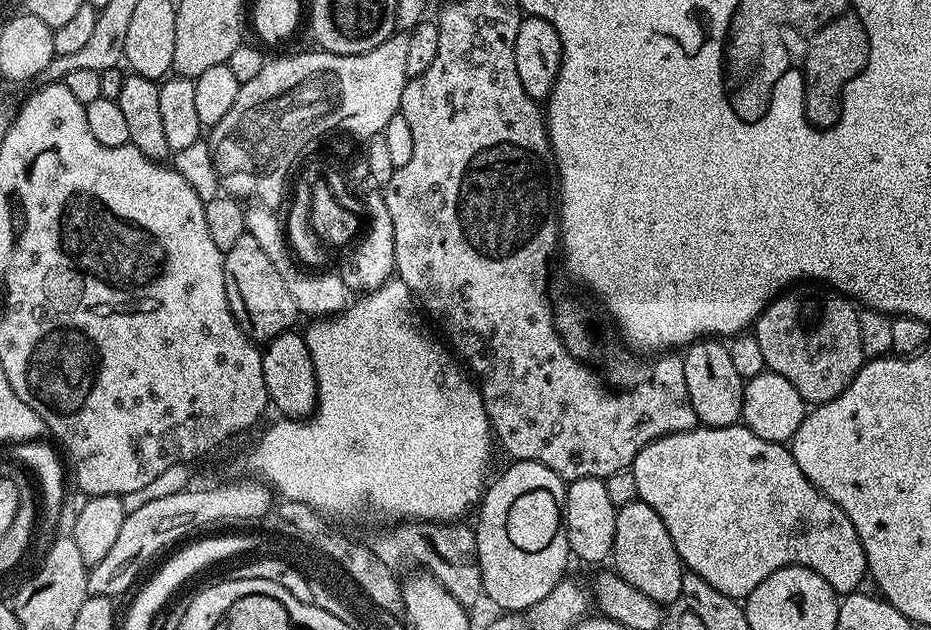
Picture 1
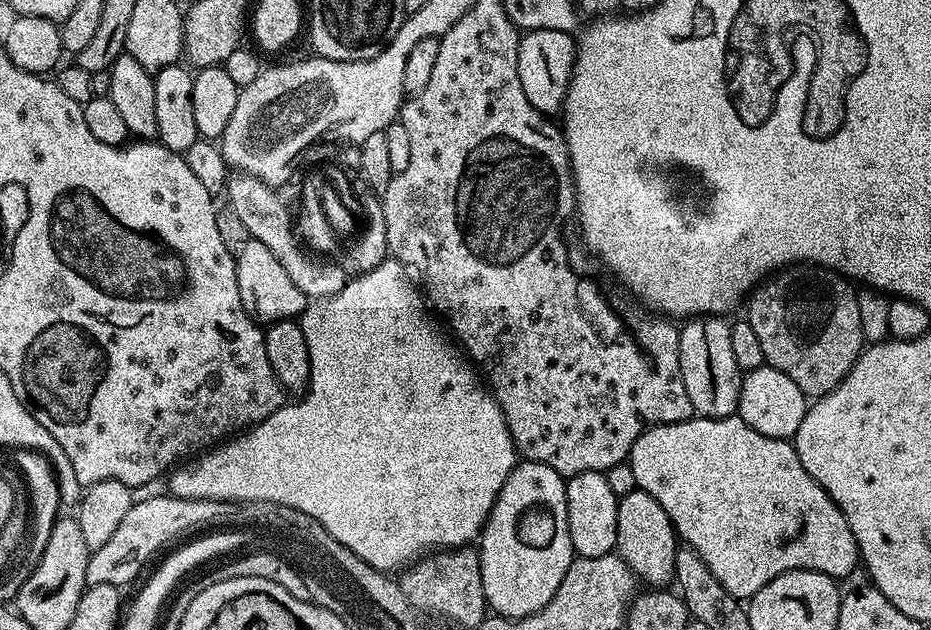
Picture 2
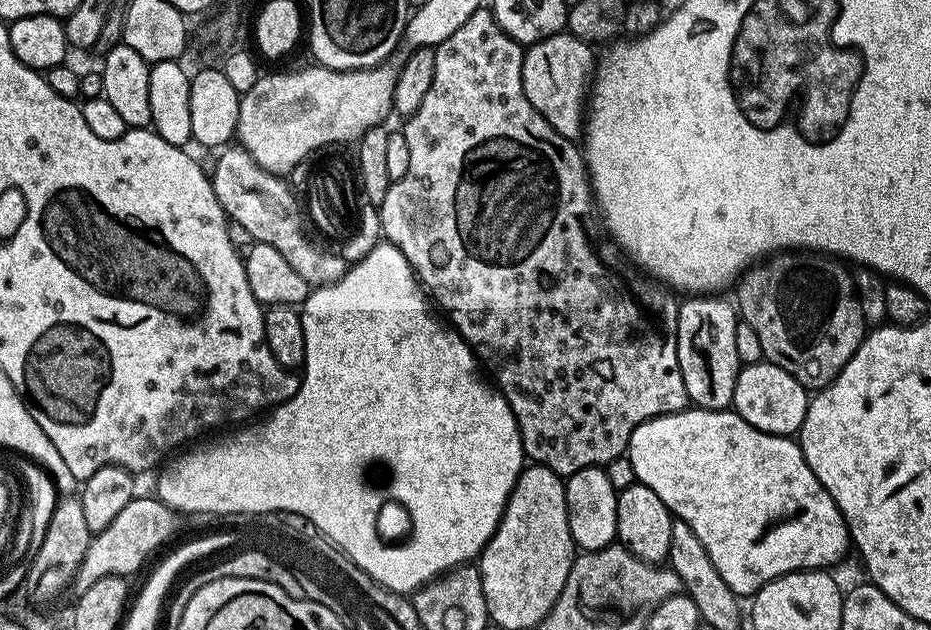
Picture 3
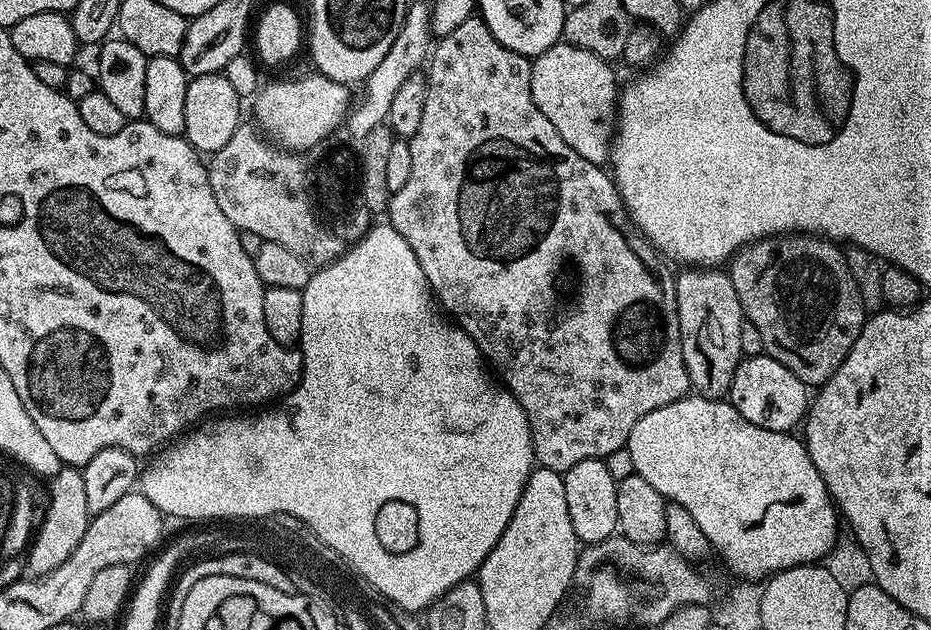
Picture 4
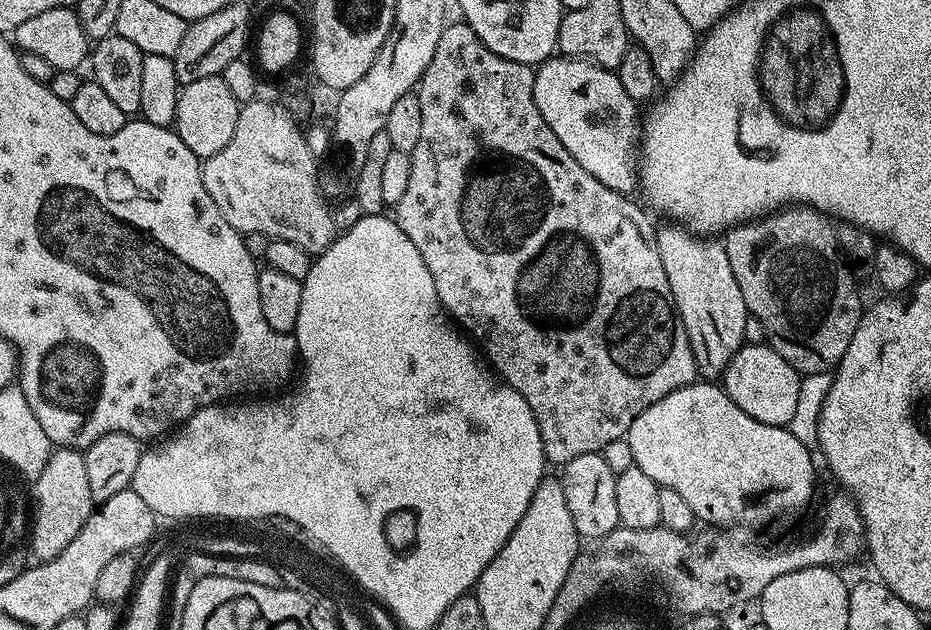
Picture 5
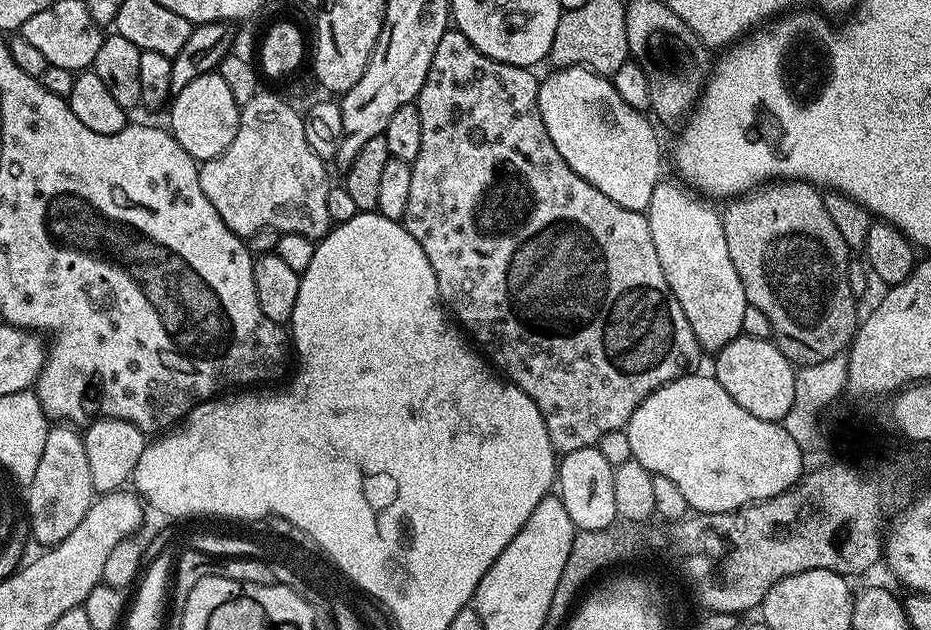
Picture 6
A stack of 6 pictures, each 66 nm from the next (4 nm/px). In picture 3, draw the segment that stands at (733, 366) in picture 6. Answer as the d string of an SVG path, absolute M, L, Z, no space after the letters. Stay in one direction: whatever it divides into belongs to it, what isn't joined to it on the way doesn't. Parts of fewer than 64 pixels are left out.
M761 362L741 367L738 382L734 386L732 408L758 430L775 436L792 436L799 433L806 418L809 399L809 389L801 386L790 374L786 374L782 366Z

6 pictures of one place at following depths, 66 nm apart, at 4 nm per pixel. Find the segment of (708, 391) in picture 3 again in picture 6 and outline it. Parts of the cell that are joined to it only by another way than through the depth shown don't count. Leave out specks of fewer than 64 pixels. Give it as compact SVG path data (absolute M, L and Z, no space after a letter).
M664 178L654 186L654 194L646 209L650 238L654 238L654 250L658 253L662 274L666 274L666 282L674 298L678 298L678 306L682 306L682 314L686 314L686 322L690 322L694 338L698 338L700 347L705 353L715 354L722 350L722 346L726 346L726 342L741 335L742 314L746 314L750 305L746 298L746 290L742 290L742 278L738 278L738 270L734 270L730 250L726 247L721 213L715 212L708 205L711 203L699 191L693 190L679 179L676 180Z

